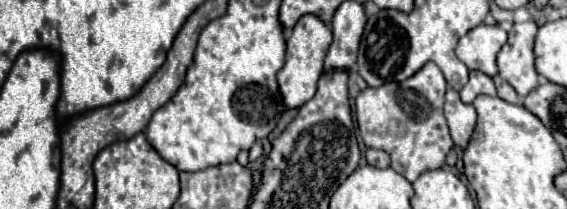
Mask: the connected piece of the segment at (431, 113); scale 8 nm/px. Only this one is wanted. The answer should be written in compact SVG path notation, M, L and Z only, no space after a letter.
M425 63L413 77L401 83L367 87L355 99L359 135L367 147L383 149L391 155L391 167L407 181L415 181L423 171L445 165L445 155L453 147L443 115L443 95L447 83L435 63Z

